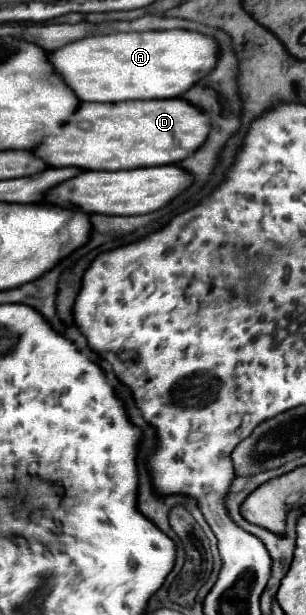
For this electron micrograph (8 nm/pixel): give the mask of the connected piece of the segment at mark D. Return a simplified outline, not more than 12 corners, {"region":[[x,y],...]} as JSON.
{"region":[[184,98],[82,104],[52,166],[178,164],[212,124]]}

